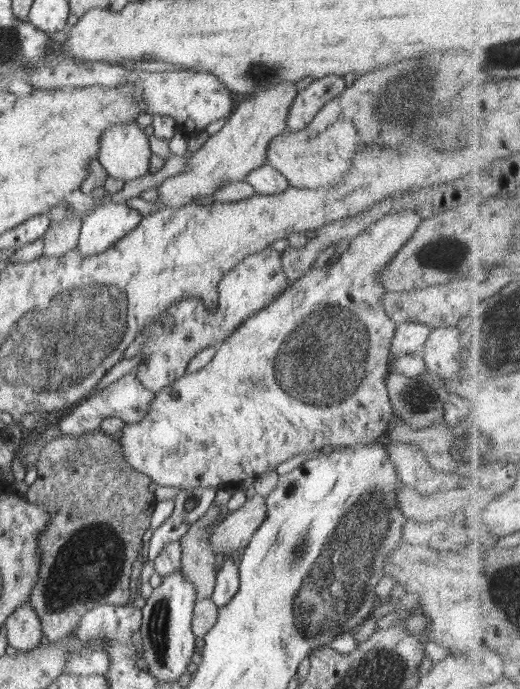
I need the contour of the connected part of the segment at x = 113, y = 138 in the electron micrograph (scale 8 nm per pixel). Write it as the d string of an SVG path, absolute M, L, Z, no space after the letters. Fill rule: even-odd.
M134 122L104 130L97 158L110 177L127 182L149 174L152 154L149 138Z

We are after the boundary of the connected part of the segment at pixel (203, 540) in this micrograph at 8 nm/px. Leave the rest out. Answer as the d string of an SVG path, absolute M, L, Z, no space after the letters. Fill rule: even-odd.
M216 502L211 504L206 514L196 520L177 543L182 545L181 571L184 580L196 588L196 603L211 598L214 591L217 556L210 550L208 531L220 522L223 516L220 513L221 507Z

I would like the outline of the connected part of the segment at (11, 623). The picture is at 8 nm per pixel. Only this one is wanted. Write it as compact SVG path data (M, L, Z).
M29 602L18 607L6 619L4 629L9 646L17 652L32 652L41 644L41 620Z

